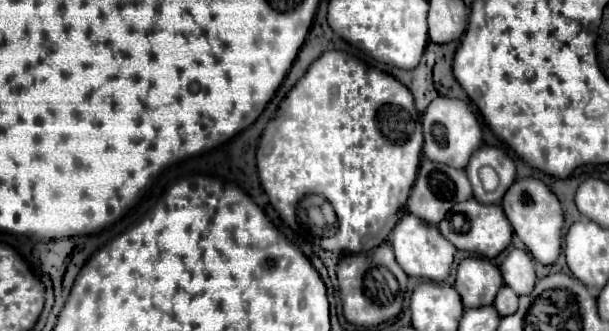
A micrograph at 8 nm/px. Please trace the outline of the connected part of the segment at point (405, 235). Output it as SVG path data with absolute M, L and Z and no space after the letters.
M403 215L403 219L397 223L393 231L393 239L389 237L395 249L395 259L399 259L399 265L407 275L411 277L425 277L431 281L445 281L449 277L451 265L453 265L453 255L455 255L455 245L451 245L443 235L439 235L439 229L433 225L423 223L421 219L413 215Z

